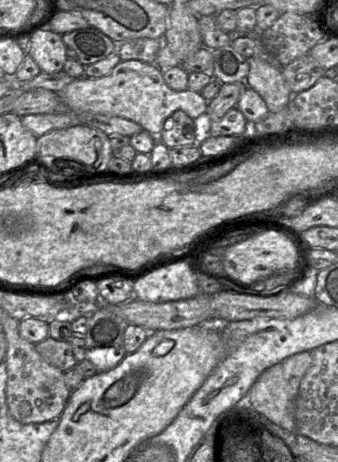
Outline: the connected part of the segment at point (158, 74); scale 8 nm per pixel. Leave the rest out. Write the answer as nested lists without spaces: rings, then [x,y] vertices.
[[[138,60],[120,61],[111,74],[101,78],[88,78],[86,76],[75,79],[60,92],[66,111],[54,114],[25,115],[21,117],[21,122],[36,137],[40,137],[52,130],[66,129],[76,125],[88,125],[94,116],[98,114],[114,115],[131,120],[139,124],[143,131],[158,137],[167,126],[167,121],[175,111],[183,111],[194,120],[204,122],[207,119],[208,101],[204,99],[200,92],[194,92],[189,88],[184,91],[171,89],[164,80],[163,71],[154,63],[145,63]]]

